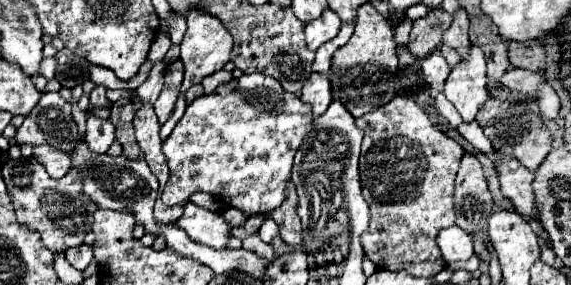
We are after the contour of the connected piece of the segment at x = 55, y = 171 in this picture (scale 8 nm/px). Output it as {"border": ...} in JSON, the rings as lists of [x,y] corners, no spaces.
{"border":[[[47,145],[35,147],[33,157],[37,157],[45,165],[47,173],[56,179],[62,178],[63,174],[66,174],[71,168],[70,161],[63,151],[57,151],[57,149],[47,147]]]}

